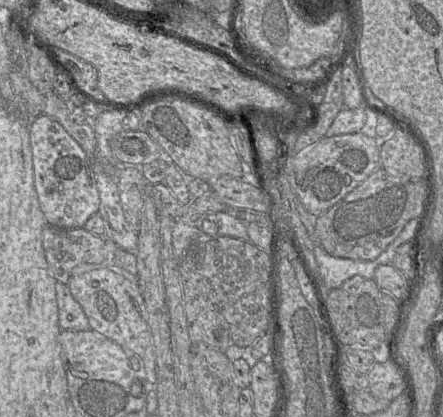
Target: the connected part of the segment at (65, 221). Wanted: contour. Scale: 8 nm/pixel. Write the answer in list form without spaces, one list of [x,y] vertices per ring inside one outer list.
[[[39,115],[32,120],[29,139],[34,187],[48,225],[61,228],[84,228],[88,219],[98,213],[100,206],[92,159],[64,127],[48,115]]]

